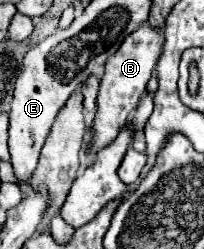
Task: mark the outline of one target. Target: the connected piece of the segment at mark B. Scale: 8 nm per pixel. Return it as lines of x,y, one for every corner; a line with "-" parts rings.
145,24
145,26
137,28
135,32
131,32
131,36
127,36
127,40
123,40
121,48
107,60
105,74
101,78
99,96
97,96
97,114
93,120
93,138
91,138
93,154
99,148
107,146
111,140
115,140
115,136
127,122
129,114
135,110
139,96
145,92
145,86
153,76
153,68
163,50
163,42
165,42
165,38
163,38
161,30

